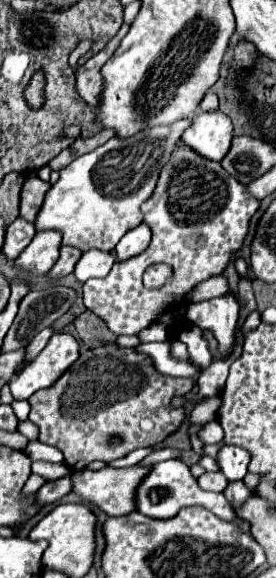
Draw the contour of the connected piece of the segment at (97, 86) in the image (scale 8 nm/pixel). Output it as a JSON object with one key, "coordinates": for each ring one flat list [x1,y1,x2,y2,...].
{"coordinates":[[123,25,119,29,119,33,107,43,107,47,103,51,99,51,97,55,93,55,87,63,83,65,75,65,75,73,77,73,77,93,87,101,87,103,97,103,99,101,99,91,101,91,101,85,103,85,103,79,101,79,101,65,115,53,115,49,119,47,121,39,127,35,127,25]]}

